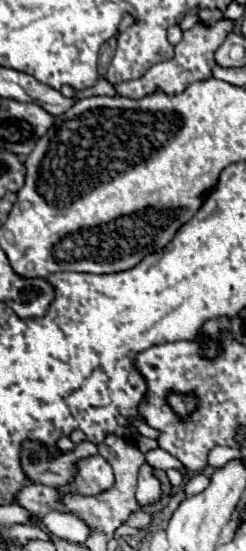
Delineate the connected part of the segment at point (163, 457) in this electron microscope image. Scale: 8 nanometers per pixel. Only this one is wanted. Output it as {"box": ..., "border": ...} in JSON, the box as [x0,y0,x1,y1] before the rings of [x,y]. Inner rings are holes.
{"box":[145,449,187,473],"border":[[[151,449],[151,451],[147,451],[145,453],[145,461],[153,467],[153,469],[177,469],[179,473],[187,473],[187,469],[185,469],[185,465],[179,461],[179,459],[175,459],[173,455],[169,455],[167,451],[163,451],[163,449]]]}

